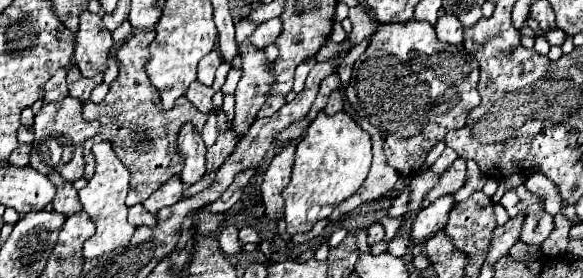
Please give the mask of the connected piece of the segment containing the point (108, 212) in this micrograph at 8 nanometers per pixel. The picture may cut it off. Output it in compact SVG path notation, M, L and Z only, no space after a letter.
M97 142L93 144L93 155L97 160L95 176L87 182L85 188L79 190L79 198L83 204L83 210L89 214L89 218L95 222L95 234L83 244L83 256L85 258L97 258L101 254L109 254L119 246L127 246L131 236L135 234L135 226L127 222L127 206L125 198L129 192L129 180L131 172L129 168L117 158L111 142Z

